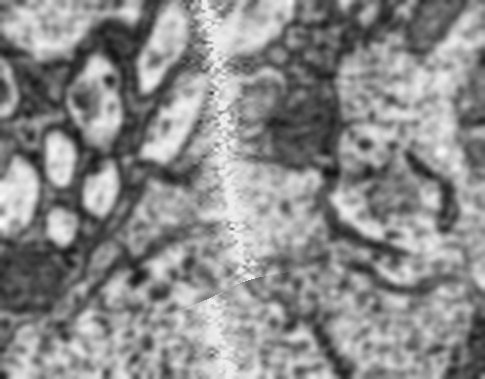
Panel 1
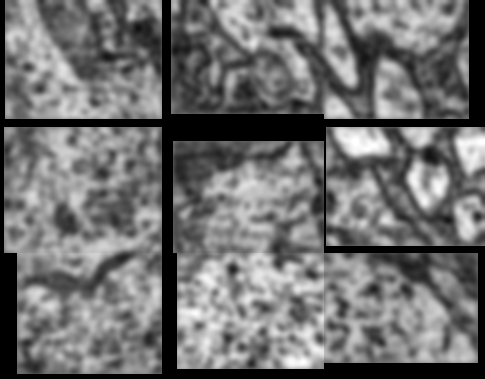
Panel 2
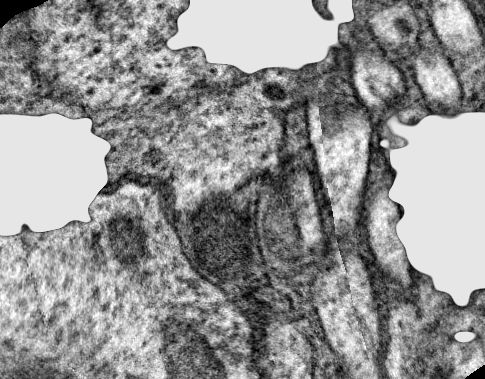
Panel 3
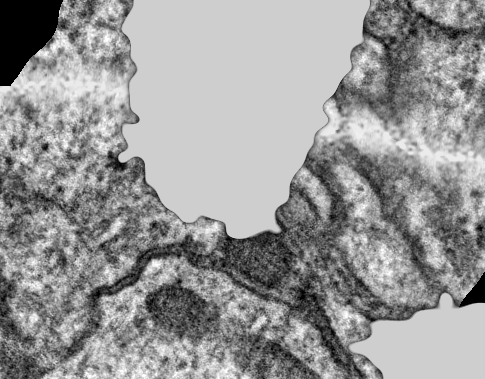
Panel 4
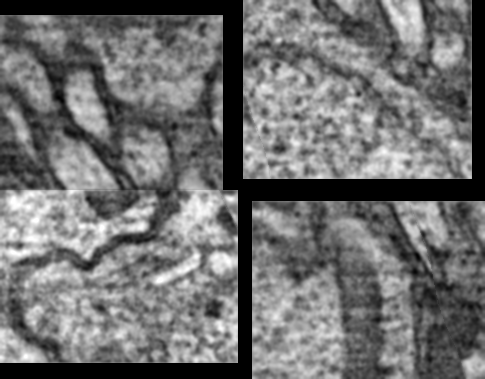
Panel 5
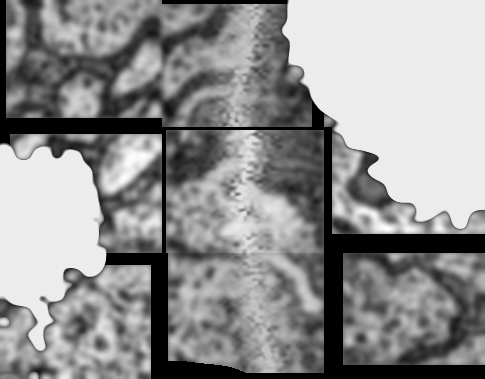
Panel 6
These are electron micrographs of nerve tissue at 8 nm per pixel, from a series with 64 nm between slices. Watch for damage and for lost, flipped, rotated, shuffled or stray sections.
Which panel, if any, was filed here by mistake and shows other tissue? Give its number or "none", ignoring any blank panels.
none

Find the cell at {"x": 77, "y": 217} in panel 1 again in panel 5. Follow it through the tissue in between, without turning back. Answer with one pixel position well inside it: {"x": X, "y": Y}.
{"x": 446, "y": 53}

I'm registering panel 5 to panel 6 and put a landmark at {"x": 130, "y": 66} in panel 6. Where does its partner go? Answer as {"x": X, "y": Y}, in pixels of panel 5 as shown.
{"x": 101, "y": 115}

